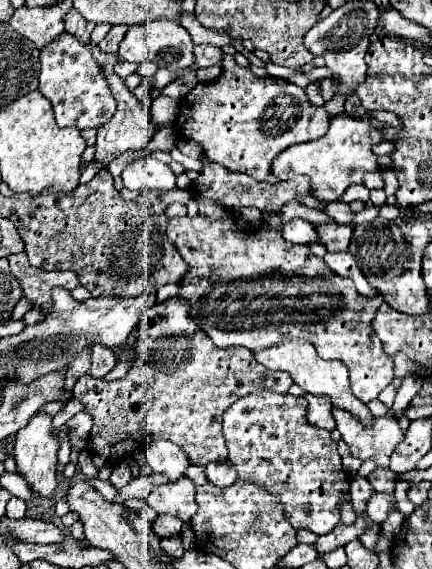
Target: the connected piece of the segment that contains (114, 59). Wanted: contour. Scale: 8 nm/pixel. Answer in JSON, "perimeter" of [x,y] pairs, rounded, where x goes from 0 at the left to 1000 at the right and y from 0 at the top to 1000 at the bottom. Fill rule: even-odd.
{"perimeter":[[[222,77],[213,81],[213,98],[222,98],[222,112],[231,112],[241,134],[250,137],[250,151],[259,155],[264,172],[278,172],[278,186],[269,193],[269,204],[259,204],[259,211],[250,211],[250,218],[227,225],[227,246],[222,246],[222,281],[231,281],[241,292],[278,267],[287,267],[292,260],[333,260],[343,253],[343,246],[356,236],[356,221],[352,221],[352,204],[347,197],[338,197],[324,186],[324,176],[301,162],[301,155],[287,151],[287,137],[278,137],[264,127],[264,116],[278,109],[273,95],[245,95],[236,91]]]}

